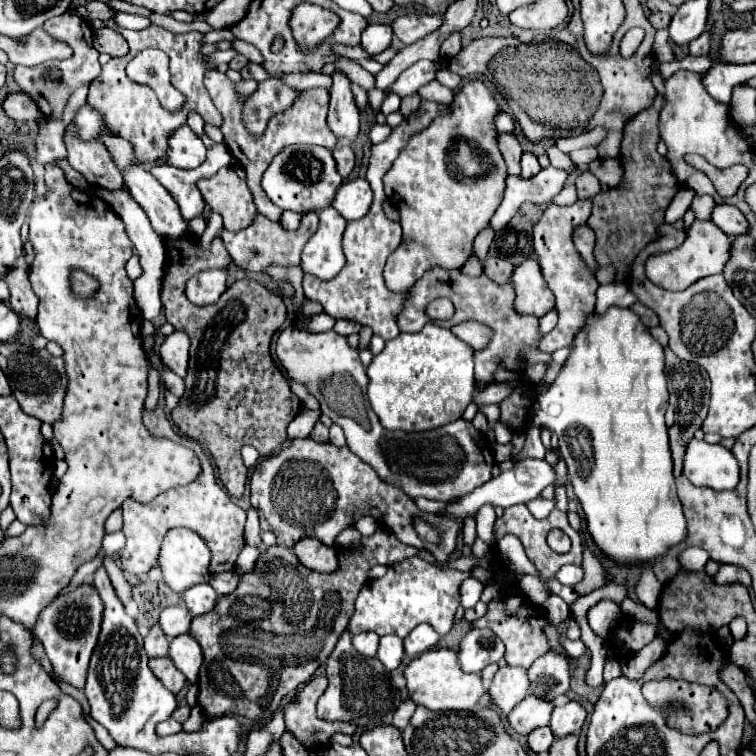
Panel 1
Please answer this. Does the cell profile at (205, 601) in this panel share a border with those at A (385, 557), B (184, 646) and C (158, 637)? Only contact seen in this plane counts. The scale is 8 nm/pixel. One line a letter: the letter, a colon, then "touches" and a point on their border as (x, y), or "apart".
A: touches (208, 611)
B: apart
C: apart

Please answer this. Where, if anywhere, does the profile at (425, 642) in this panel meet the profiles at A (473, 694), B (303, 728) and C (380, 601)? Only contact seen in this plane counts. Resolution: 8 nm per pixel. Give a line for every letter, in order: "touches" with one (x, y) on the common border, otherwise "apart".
A: touches (423, 652)
B: apart
C: touches (429, 625)

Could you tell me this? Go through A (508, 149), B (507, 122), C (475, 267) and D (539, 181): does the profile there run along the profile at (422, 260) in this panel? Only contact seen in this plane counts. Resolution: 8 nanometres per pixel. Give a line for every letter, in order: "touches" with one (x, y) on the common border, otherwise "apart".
A: touches (501, 154)
B: touches (495, 124)
C: touches (465, 262)
D: touches (500, 201)

